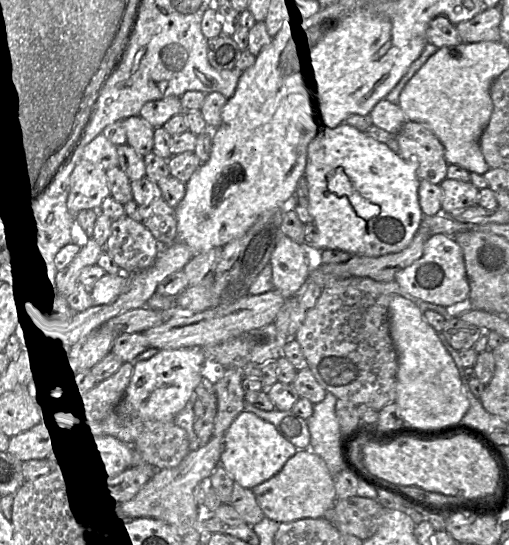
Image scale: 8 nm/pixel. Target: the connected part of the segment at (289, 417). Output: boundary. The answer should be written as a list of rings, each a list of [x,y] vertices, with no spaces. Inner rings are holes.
[[[244,400],[244,410],[255,413],[263,420],[273,424],[279,432],[298,450],[310,450],[310,432],[308,422],[291,411],[263,411]]]

